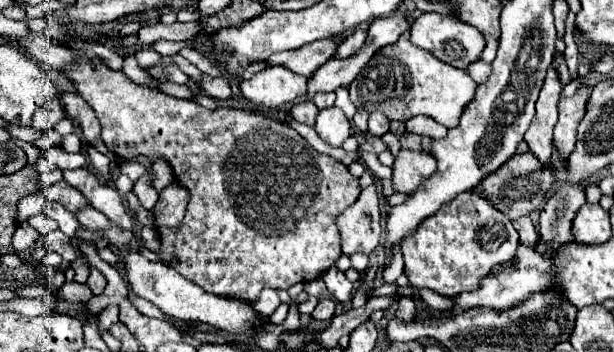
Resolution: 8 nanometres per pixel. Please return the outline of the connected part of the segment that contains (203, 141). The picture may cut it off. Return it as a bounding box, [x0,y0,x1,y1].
[61,48,361,302]

